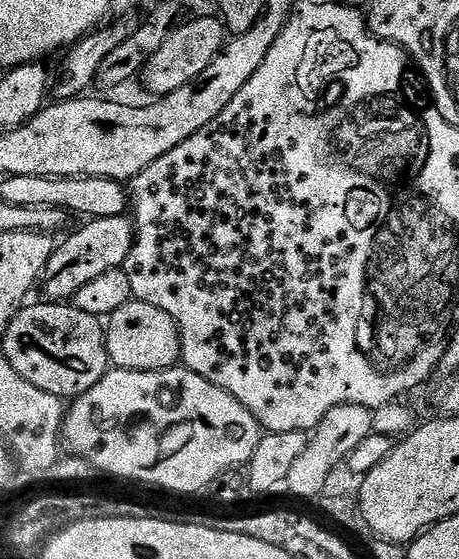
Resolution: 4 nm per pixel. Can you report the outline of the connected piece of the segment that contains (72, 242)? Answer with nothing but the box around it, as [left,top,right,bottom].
[40,215,136,301]

